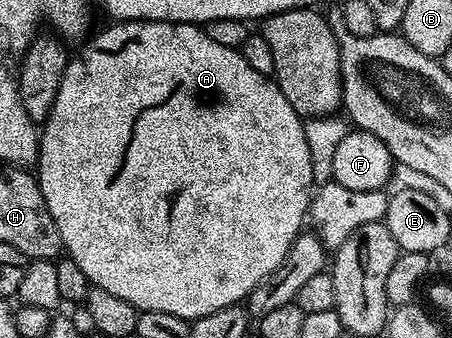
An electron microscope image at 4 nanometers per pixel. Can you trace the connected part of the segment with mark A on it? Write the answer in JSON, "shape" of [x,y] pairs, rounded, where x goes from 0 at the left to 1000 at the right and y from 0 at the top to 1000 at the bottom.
{"shape":[[[257,65],[239,74],[248,77],[235,80],[223,101],[208,104],[210,98],[206,98],[184,127],[188,136],[179,142],[177,163],[153,180],[144,219],[137,225],[135,257],[128,260],[126,293],[119,296],[106,349],[93,364],[93,393],[86,399],[84,494],[88,491],[88,503],[84,500],[84,536],[88,565],[102,592],[102,615],[111,615],[111,639],[119,639],[119,663],[128,663],[128,686],[137,698],[137,722],[142,725],[142,751],[159,763],[164,781],[173,781],[173,793],[181,793],[181,805],[190,805],[204,846],[226,852],[235,864],[252,864],[252,876],[279,888],[299,905],[303,920],[376,923],[376,935],[431,947],[447,935],[465,935],[465,923],[482,923],[502,905],[538,896],[582,822],[597,817],[597,805],[606,805],[626,781],[642,722],[650,722],[650,710],[668,689],[670,669],[664,666],[670,657],[675,666],[677,636],[686,621],[686,577],[695,562],[686,426],[677,426],[677,391],[673,388],[675,352],[666,349],[659,331],[650,331],[650,320],[642,320],[642,296],[633,296],[633,284],[624,284],[611,240],[580,213],[562,213],[562,201],[553,201],[553,189],[544,189],[531,148],[498,142],[493,130],[480,130],[473,118],[465,118],[458,86],[445,83],[440,74],[423,65]]]}

